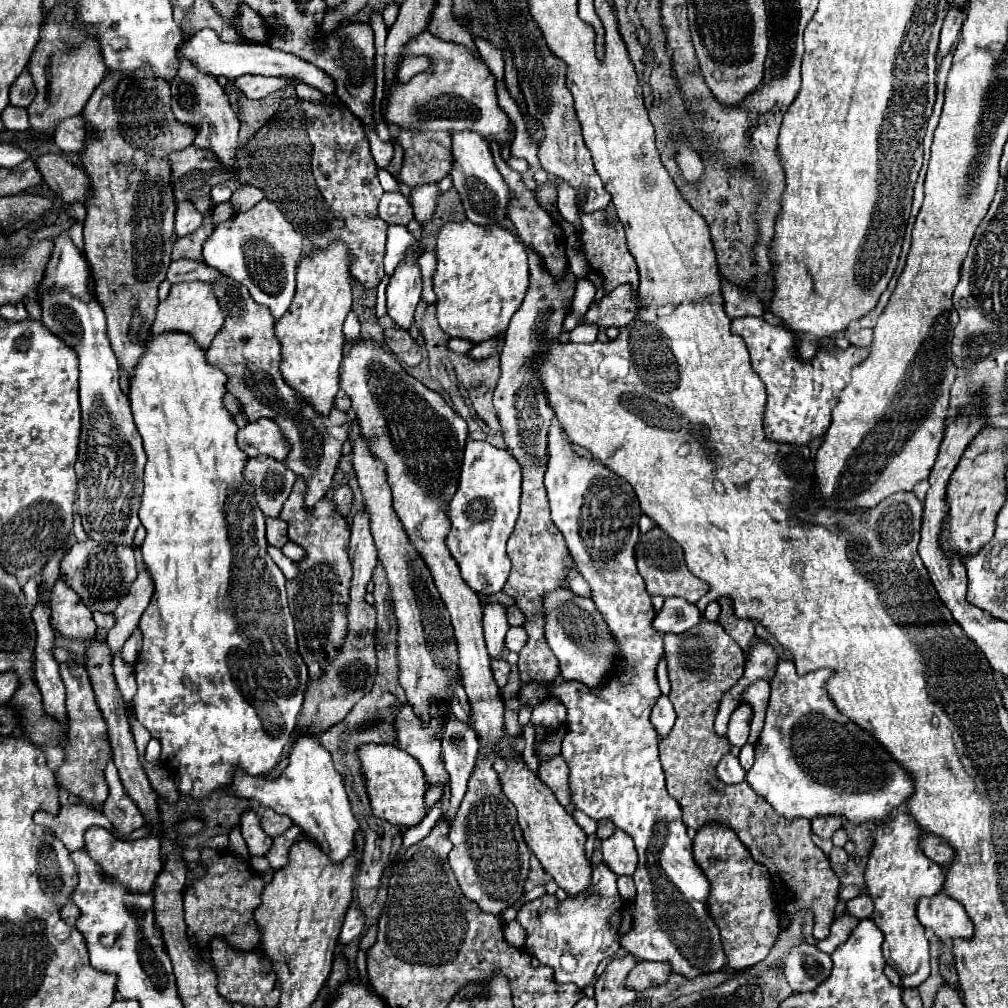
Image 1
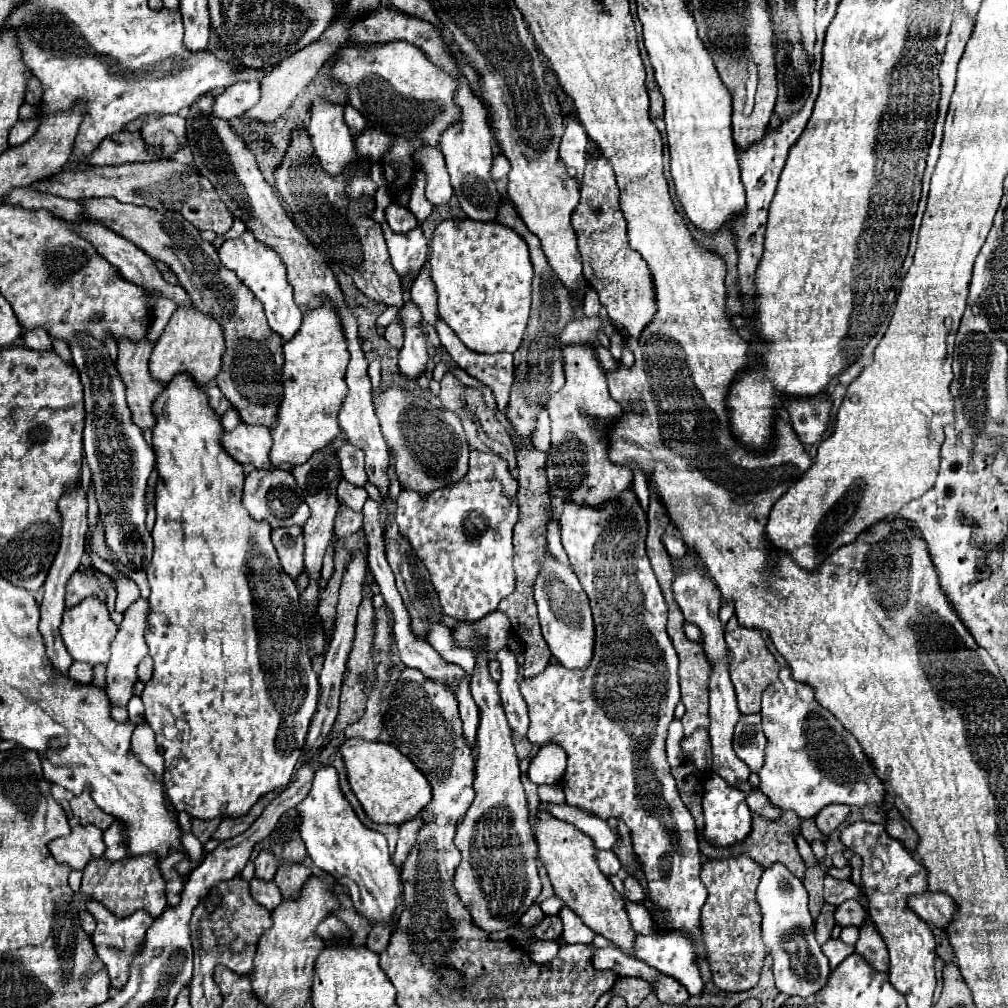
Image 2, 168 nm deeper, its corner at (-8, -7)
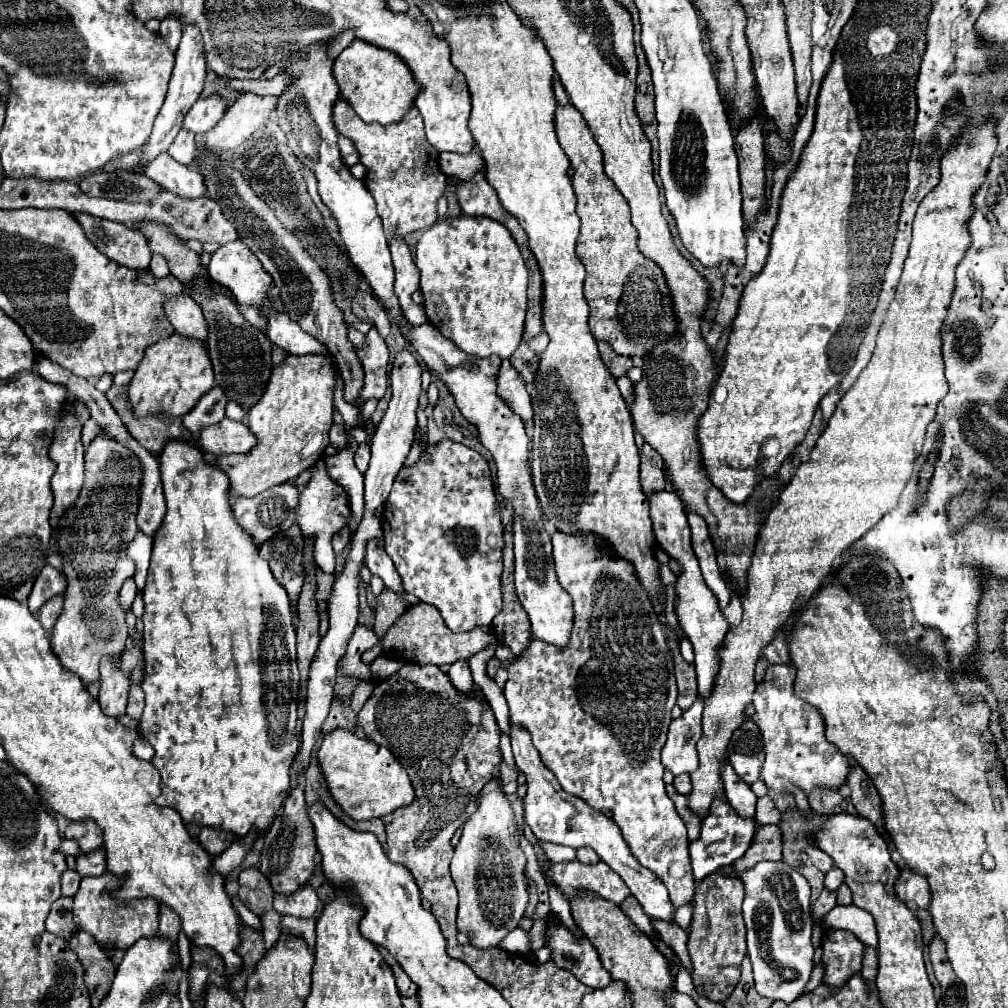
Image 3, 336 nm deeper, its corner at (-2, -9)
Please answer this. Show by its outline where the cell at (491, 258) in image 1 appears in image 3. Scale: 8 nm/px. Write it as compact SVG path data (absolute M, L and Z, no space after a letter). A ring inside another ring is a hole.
M469 216L439 220L419 238L415 264L421 270L421 292L425 298L423 306L429 324L433 324L443 336L453 340L463 352L481 358L491 354L509 358L517 350L523 334L529 274L511 232L501 222Z

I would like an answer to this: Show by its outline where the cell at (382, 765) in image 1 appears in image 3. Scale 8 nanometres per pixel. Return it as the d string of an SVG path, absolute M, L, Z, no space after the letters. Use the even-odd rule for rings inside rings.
M333 730L323 738L317 756L331 796L353 820L383 818L415 800L415 790L405 768L387 748L371 742L369 738L357 736L349 730Z

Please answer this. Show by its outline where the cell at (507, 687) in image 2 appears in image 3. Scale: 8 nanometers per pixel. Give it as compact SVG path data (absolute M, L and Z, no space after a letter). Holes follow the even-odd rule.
M509 722L509 726L511 726L509 736L511 736L515 764L527 776L527 796L523 800L525 802L525 822L533 830L533 834L543 842L555 842L555 844L571 846L575 850L585 848L585 846L593 848L599 854L599 858L605 864L609 864L623 878L623 882L627 884L631 894L639 900L639 904L643 906L643 910L647 912L649 918L661 918L661 920L671 922L675 908L669 904L669 894L667 894L665 884L653 872L649 872L635 860L635 856L631 854L629 846L625 844L617 824L613 824L613 820L609 820L603 812L589 808L583 800L577 800L577 796L565 794L565 790L557 784L557 780L553 780L553 772L549 772L541 764L541 758L531 744L529 732L521 724Z

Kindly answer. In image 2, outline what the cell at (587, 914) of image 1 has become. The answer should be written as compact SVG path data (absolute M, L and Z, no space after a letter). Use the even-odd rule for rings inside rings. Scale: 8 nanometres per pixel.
M597 850L597 864L605 876L615 876L621 870L621 862L613 850Z

